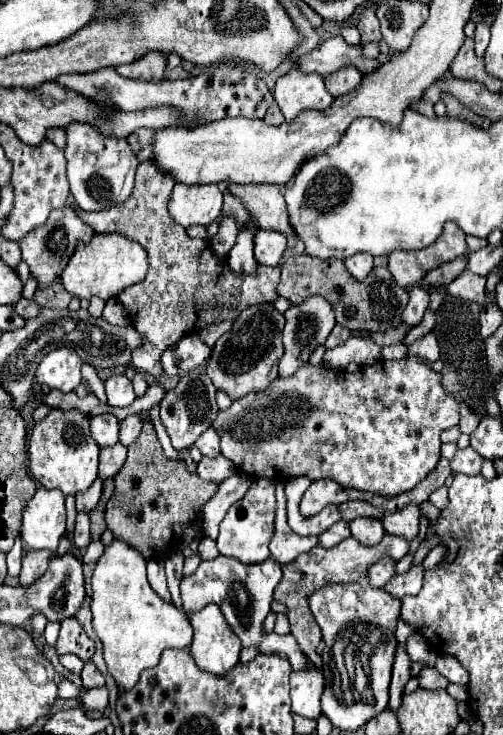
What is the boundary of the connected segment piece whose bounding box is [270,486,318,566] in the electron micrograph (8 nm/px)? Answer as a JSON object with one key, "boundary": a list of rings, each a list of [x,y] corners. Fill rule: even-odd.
{"boundary":[[[276,486],[276,534],[270,542],[270,554],[280,564],[286,566],[294,562],[300,554],[306,554],[318,544],[318,538],[300,538],[286,524],[286,494],[282,486]]]}

